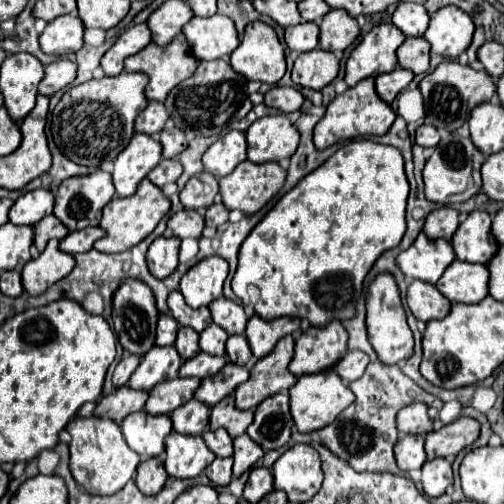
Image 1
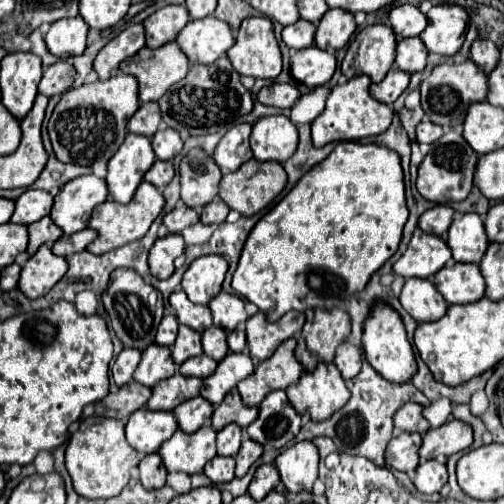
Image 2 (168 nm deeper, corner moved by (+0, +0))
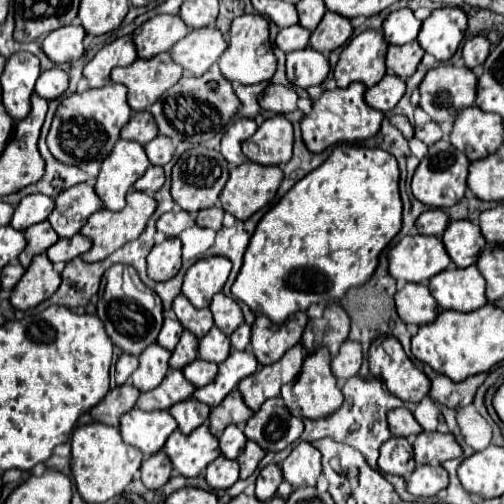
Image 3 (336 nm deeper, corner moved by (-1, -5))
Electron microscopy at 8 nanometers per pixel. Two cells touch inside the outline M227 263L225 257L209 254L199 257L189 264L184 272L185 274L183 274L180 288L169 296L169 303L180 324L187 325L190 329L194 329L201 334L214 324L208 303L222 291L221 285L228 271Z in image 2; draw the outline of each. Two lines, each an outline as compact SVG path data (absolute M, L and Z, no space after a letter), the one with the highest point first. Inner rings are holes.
M209 254L195 259L183 274L180 289L191 303L208 304L222 291L222 283L228 271L225 257Z
M178 289L169 296L174 315L182 325L203 334L205 329L213 325L211 309L208 304L191 303L182 289Z

